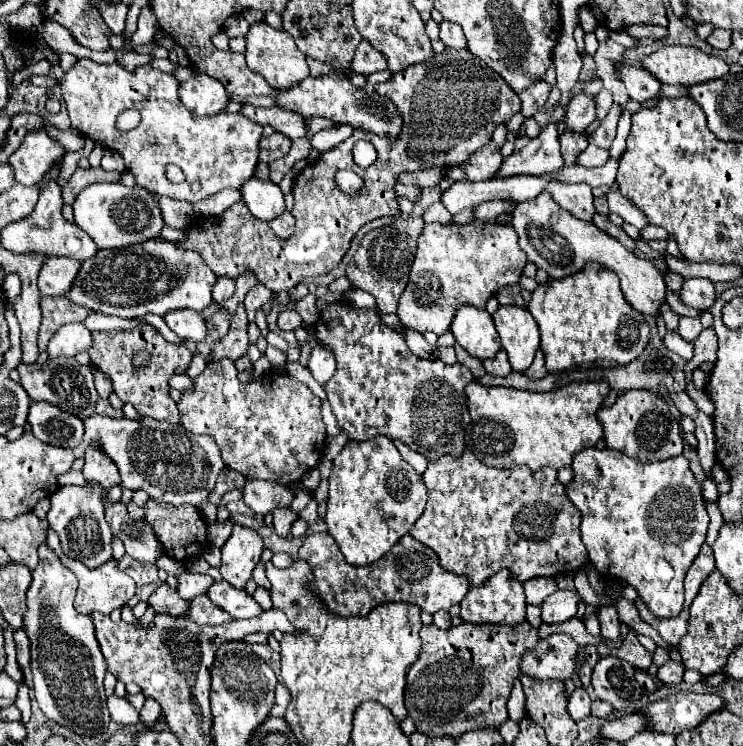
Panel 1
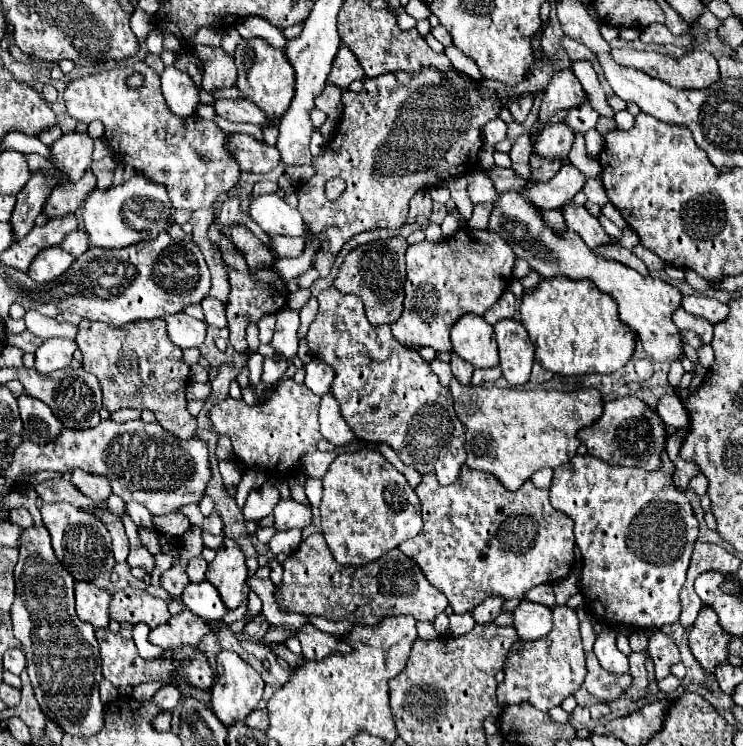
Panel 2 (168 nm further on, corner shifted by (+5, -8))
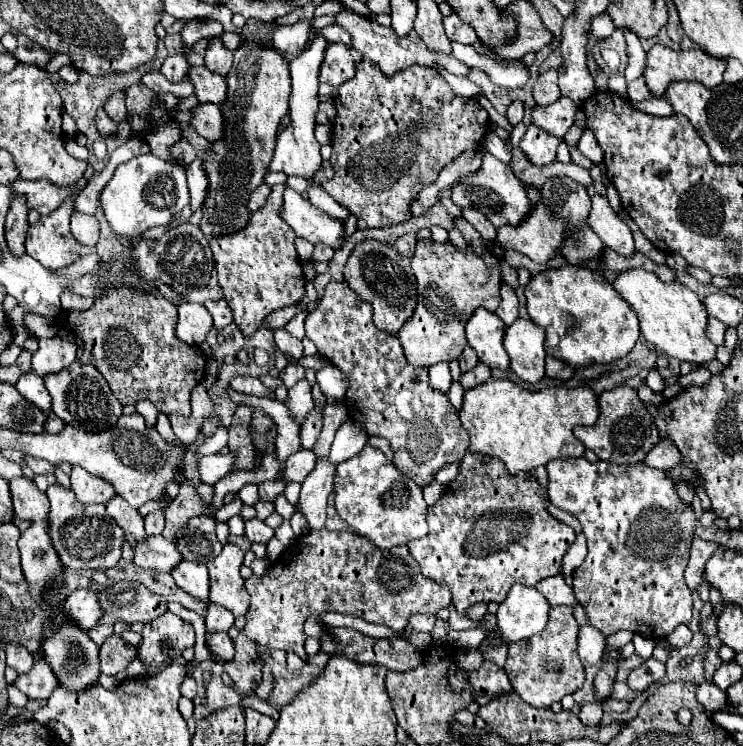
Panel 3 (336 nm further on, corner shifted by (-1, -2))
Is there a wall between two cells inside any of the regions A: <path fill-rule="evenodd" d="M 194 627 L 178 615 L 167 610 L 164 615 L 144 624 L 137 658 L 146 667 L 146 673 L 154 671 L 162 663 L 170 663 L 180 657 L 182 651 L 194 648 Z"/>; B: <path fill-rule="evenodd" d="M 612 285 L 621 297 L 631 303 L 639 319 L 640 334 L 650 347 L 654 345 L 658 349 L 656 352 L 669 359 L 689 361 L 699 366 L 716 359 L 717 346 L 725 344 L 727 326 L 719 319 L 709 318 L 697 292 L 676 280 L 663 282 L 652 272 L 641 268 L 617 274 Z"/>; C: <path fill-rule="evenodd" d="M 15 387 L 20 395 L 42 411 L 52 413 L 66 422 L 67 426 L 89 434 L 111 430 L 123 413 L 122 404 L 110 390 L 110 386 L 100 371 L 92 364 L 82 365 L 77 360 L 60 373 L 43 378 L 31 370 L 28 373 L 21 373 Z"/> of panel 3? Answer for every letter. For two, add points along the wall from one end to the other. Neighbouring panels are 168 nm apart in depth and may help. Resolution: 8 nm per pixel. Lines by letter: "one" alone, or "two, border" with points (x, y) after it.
A: one
B: two, border (709, 318), (706, 326), (706, 335), (716, 346)
C: two, border (43, 377), (45, 388), (50, 397), (51, 412)

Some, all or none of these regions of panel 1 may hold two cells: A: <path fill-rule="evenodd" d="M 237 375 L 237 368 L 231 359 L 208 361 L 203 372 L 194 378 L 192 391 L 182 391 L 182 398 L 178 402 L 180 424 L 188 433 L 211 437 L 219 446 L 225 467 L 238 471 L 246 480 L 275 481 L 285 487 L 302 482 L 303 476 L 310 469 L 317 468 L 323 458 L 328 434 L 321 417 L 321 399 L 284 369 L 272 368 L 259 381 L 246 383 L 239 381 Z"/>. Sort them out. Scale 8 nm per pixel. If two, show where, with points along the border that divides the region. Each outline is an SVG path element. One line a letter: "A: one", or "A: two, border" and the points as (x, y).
A: one

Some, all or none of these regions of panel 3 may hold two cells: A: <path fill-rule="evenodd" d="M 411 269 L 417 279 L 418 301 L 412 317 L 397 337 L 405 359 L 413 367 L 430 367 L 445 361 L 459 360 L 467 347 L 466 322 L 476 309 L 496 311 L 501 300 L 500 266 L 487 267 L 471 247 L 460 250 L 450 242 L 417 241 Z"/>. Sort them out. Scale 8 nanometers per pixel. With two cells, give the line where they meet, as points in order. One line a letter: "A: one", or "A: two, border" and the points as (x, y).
A: one

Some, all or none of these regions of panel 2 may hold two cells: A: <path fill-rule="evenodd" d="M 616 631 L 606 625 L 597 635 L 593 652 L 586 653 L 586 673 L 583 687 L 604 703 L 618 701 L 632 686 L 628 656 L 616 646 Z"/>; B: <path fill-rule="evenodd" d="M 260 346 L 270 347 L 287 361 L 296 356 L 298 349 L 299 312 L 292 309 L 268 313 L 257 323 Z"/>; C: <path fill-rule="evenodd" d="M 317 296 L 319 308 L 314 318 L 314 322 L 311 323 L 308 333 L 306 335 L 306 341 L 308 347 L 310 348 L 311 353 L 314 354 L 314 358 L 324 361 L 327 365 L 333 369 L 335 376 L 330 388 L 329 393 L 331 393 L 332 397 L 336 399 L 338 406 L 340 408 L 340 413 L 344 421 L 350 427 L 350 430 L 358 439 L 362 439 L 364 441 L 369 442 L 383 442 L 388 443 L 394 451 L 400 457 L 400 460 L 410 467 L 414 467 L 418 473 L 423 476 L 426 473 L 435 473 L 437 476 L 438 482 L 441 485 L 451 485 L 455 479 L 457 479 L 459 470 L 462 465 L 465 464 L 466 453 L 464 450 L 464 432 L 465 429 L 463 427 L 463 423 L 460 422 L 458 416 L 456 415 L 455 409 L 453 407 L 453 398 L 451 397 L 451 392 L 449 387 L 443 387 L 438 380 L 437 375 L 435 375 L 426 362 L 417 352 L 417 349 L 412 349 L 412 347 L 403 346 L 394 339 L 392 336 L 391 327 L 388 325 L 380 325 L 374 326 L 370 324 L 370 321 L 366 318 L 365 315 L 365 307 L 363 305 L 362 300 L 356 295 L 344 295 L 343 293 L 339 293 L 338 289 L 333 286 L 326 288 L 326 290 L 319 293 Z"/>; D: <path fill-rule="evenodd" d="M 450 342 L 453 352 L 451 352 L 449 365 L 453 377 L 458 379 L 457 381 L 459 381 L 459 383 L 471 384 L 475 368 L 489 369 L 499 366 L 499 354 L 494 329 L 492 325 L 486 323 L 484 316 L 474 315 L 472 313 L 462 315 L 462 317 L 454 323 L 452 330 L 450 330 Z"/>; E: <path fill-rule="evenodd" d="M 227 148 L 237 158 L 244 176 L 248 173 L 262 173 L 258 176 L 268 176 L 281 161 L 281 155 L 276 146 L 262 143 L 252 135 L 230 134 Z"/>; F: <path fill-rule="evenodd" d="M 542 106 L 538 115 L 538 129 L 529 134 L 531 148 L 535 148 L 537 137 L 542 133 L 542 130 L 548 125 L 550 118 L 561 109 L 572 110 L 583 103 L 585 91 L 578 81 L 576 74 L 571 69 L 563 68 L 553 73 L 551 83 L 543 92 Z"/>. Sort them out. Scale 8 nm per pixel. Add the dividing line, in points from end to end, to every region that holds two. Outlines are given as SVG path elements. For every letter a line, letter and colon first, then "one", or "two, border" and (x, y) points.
A: two, border (593, 652), (598, 662), (608, 671), (613, 673), (628, 672)
B: two, border (275, 314), (275, 328), (272, 332), (270, 346)
C: one
D: two, border (452, 352), (455, 352), (475, 367)
E: one
F: one

